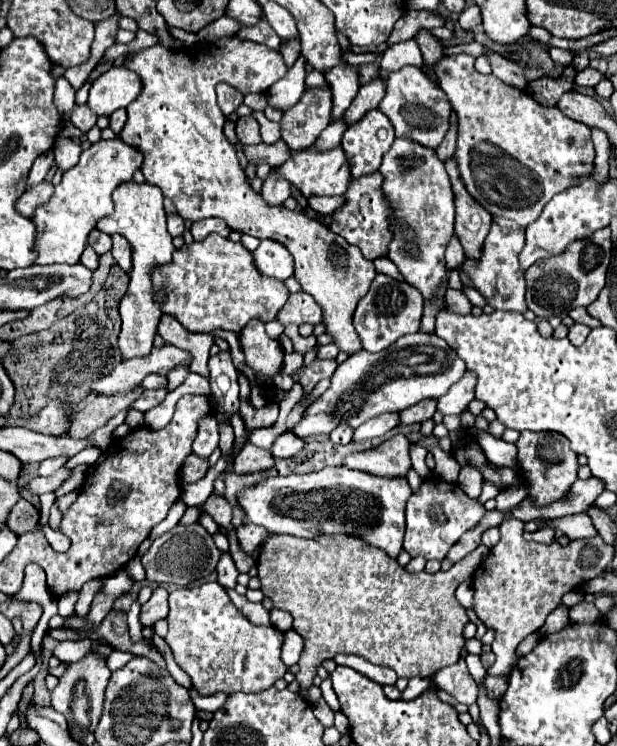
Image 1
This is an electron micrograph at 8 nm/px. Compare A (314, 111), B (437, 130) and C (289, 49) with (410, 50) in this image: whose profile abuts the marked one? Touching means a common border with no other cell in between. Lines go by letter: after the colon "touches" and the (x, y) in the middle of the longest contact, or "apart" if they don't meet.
A: apart
B: touches (404, 66)
C: apart

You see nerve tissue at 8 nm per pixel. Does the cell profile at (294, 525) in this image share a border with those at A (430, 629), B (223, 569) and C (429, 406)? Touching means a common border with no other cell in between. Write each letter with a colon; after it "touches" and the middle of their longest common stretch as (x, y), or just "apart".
A: touches (336, 533)
B: apart
C: apart

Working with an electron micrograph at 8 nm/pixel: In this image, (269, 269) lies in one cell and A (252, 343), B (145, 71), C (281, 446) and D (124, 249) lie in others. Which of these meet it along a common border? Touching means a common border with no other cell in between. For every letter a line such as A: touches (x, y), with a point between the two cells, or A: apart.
A: apart
B: touches (285, 248)
C: apart
D: apart

